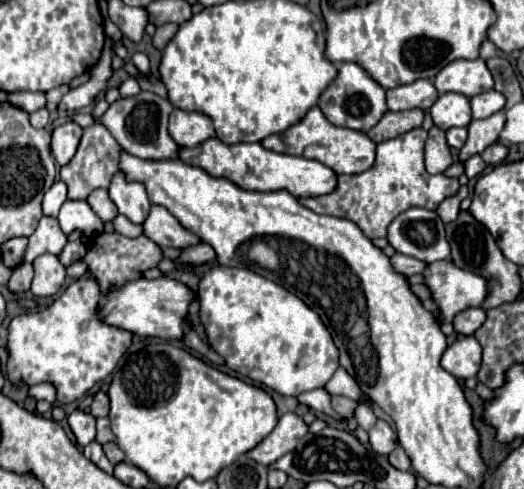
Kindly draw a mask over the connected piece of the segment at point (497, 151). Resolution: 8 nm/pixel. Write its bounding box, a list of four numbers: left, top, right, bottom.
[481,142,507,166]

